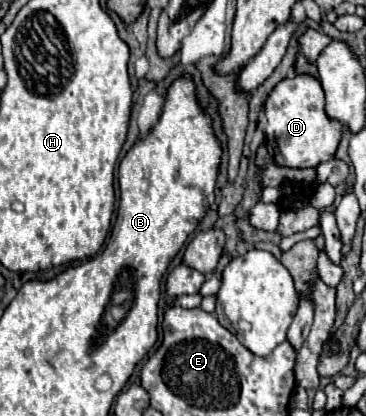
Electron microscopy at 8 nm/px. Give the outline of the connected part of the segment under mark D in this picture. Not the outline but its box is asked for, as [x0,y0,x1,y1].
[266,74,342,168]

